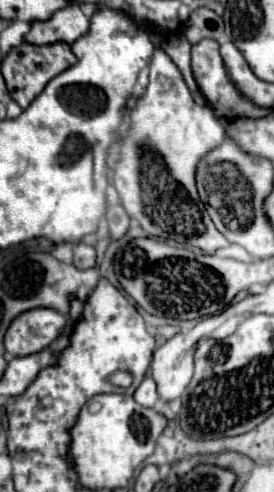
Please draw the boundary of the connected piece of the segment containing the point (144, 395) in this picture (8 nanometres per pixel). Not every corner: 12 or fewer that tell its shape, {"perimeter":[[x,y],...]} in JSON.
{"perimeter":[[146,377],[134,393],[142,407],[154,407],[158,401],[156,383]]}

